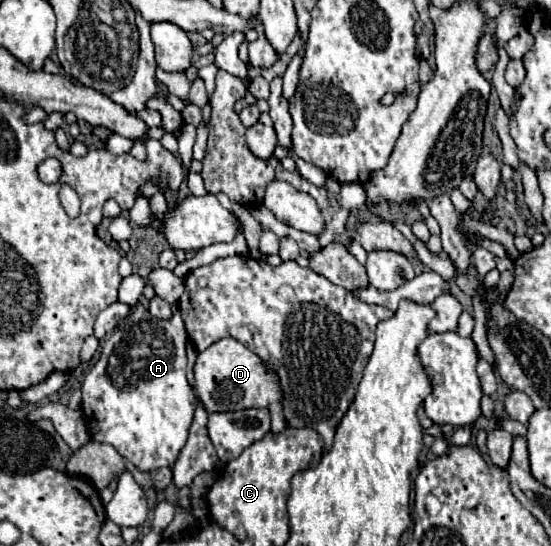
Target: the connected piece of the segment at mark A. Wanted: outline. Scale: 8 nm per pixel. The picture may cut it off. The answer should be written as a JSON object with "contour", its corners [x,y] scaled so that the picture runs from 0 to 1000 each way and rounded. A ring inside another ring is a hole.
{"contour":[[[245,562],[234,581],[227,581],[205,606],[198,621],[183,632],[180,661],[151,690],[151,760],[158,764],[158,782],[169,804],[201,811],[227,841],[234,841],[256,863],[278,863],[285,855],[314,855],[325,826],[339,808],[339,789],[354,753],[354,716],[339,701],[339,610],[328,592],[325,570],[303,588],[278,584],[263,562]]]}

